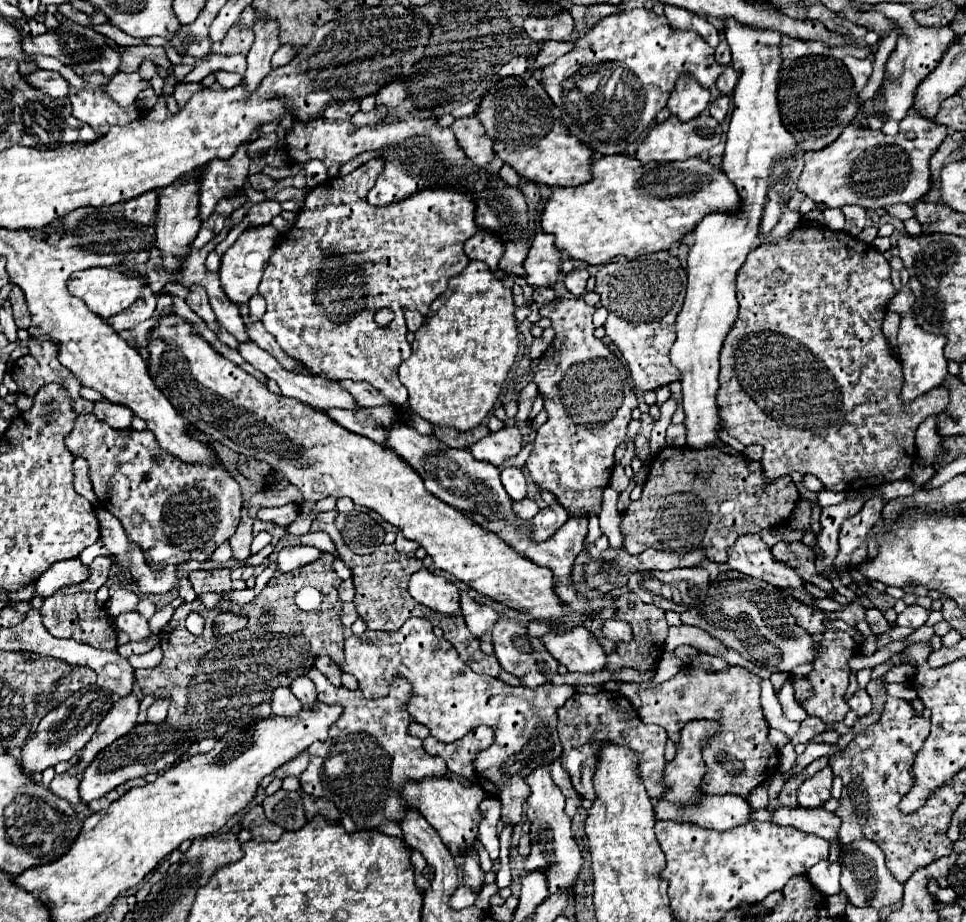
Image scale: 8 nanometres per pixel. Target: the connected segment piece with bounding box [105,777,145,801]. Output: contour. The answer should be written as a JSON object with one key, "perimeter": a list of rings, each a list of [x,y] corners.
{"perimeter":[[[137,777],[137,779],[131,779],[131,781],[127,781],[127,783],[123,783],[123,785],[119,785],[119,787],[115,787],[113,791],[109,791],[105,797],[109,799],[109,801],[115,801],[115,799],[119,799],[119,797],[123,797],[131,787],[137,787],[137,785],[145,785],[145,779],[141,779],[141,777]]]}

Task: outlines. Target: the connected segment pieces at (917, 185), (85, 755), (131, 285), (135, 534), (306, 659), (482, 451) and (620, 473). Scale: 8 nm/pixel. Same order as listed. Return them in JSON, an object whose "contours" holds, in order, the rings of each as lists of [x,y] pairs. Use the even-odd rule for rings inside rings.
{"contours":[[[[911,115],[899,123],[895,137],[879,129],[849,125],[829,147],[805,153],[805,169],[797,189],[827,207],[859,205],[863,209],[885,209],[897,203],[913,205],[929,191],[929,157],[945,137],[947,129],[943,125]]],[[[133,693],[127,695],[127,697],[121,697],[113,705],[113,709],[103,717],[103,721],[99,723],[93,739],[83,747],[83,751],[79,755],[79,761],[67,773],[81,777],[85,767],[93,761],[93,757],[103,747],[111,745],[115,739],[119,739],[121,735],[125,735],[127,731],[131,731],[135,727],[137,713],[139,713],[139,699]]],[[[93,267],[93,269],[83,269],[83,271],[73,273],[67,281],[67,289],[71,291],[71,295],[83,299],[93,313],[101,315],[103,319],[109,319],[111,315],[125,311],[139,299],[141,291],[145,289],[145,277],[125,275],[125,273],[121,273],[117,269],[109,269],[109,267]]],[[[79,415],[79,419],[75,421],[73,431],[65,437],[65,447],[69,447],[69,451],[71,451],[73,455],[81,455],[81,457],[85,457],[85,459],[89,461],[91,481],[93,481],[93,489],[95,489],[95,493],[97,493],[97,497],[99,497],[99,505],[101,505],[103,509],[107,509],[109,513],[113,513],[113,515],[123,523],[129,539],[131,539],[133,543],[137,543],[137,545],[145,551],[147,561],[153,563],[153,565],[185,563],[185,561],[189,561],[189,559],[205,561],[205,559],[209,559],[209,555],[213,553],[213,549],[217,549],[223,541],[227,541],[227,539],[235,533],[235,529],[237,529],[237,525],[239,525],[239,511],[241,511],[241,505],[243,505],[243,501],[241,501],[241,489],[239,489],[239,483],[225,471],[225,467],[223,467],[223,465],[185,465],[185,463],[181,463],[177,457],[165,453],[165,451],[157,445],[155,435],[153,435],[151,431],[135,431],[135,429],[129,429],[129,431],[113,431],[113,427],[105,427],[105,423],[97,421],[95,415]]],[[[323,553],[315,563],[309,563],[307,565],[307,579],[309,579],[309,585],[313,585],[313,587],[317,587],[321,593],[323,593],[323,603],[321,603],[321,607],[319,609],[315,609],[315,611],[309,611],[309,613],[305,613],[305,611],[299,611],[297,609],[297,605],[293,603],[293,595],[295,595],[295,587],[297,587],[297,583],[301,585],[301,573],[299,575],[289,575],[289,579],[285,581],[283,577],[285,575],[279,575],[279,583],[273,579],[273,581],[269,581],[267,583],[267,587],[259,593],[259,595],[255,595],[255,599],[251,601],[251,603],[247,603],[247,605],[239,605],[239,603],[229,603],[227,605],[227,609],[231,609],[231,611],[237,611],[237,613],[241,613],[241,615],[247,615],[249,617],[249,621],[247,621],[247,625],[241,629],[241,631],[237,631],[237,633],[231,633],[231,635],[221,635],[221,637],[215,637],[213,635],[213,617],[223,609],[223,607],[219,607],[217,611],[215,609],[209,609],[209,607],[205,607],[203,603],[201,603],[201,599],[195,599],[193,603],[187,603],[187,605],[179,605],[177,609],[175,609],[175,613],[173,613],[173,617],[171,617],[171,621],[163,627],[163,631],[157,635],[159,637],[159,645],[161,645],[161,649],[163,649],[163,661],[157,665],[157,667],[153,667],[153,669],[135,669],[135,679],[137,679],[137,685],[141,687],[141,691],[143,691],[143,695],[153,695],[153,697],[171,697],[171,707],[169,707],[169,717],[167,717],[167,721],[165,723],[169,723],[171,727],[177,727],[179,731],[183,731],[191,741],[201,741],[201,739],[221,739],[231,727],[249,727],[249,725],[253,725],[257,719],[265,719],[265,717],[271,717],[273,713],[271,713],[271,695],[273,695],[273,689],[277,689],[277,687],[289,687],[291,683],[293,683],[293,679],[297,679],[297,677],[301,677],[301,675],[305,675],[311,667],[313,667],[313,659],[317,659],[317,657],[323,657],[323,655],[327,655],[327,657],[331,657],[337,665],[339,665],[339,669],[343,667],[343,659],[345,659],[345,655],[343,655],[343,623],[341,623],[341,611],[343,611],[343,601],[339,599],[339,595],[337,595],[337,589],[339,589],[339,585],[341,585],[341,579],[337,577],[337,573],[333,571],[333,567],[331,567],[331,563],[333,563],[333,555],[331,553]],[[189,611],[199,611],[203,617],[205,617],[205,631],[203,631],[203,635],[201,637],[193,637],[187,629],[185,629],[185,617],[187,617],[187,613]]],[[[503,427],[497,433],[489,433],[485,439],[477,441],[471,447],[471,453],[479,461],[493,463],[497,469],[503,467],[503,461],[515,457],[521,451],[521,433],[517,427]]],[[[617,463],[615,465],[615,471],[613,471],[613,479],[611,479],[611,487],[615,489],[615,491],[625,491],[627,489],[627,485],[629,485],[629,477],[625,475],[625,471],[623,471],[623,465],[621,463]]]]}

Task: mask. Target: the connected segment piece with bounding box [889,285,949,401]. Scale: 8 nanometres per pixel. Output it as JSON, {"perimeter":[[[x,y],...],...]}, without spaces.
{"perimeter":[[[907,285],[901,287],[901,291],[891,299],[889,303],[889,311],[895,311],[901,315],[901,325],[899,325],[899,335],[897,335],[897,343],[899,343],[899,357],[901,357],[901,365],[903,365],[903,375],[905,375],[905,387],[903,387],[903,399],[915,399],[921,393],[939,387],[947,373],[947,359],[943,353],[945,347],[945,337],[941,335],[931,335],[919,329],[919,325],[915,323],[913,315],[911,315],[911,307],[915,303],[915,297],[911,293],[911,289]]]}

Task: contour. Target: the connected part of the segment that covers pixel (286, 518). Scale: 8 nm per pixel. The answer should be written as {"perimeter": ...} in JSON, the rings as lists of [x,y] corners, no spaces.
{"perimeter":[[[291,503],[291,505],[285,505],[285,507],[261,509],[261,511],[257,513],[257,517],[263,519],[263,521],[273,521],[273,523],[277,523],[277,525],[287,527],[287,525],[297,517],[297,513],[299,513],[299,507]]]}

